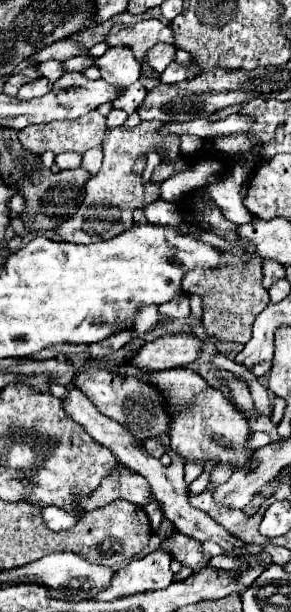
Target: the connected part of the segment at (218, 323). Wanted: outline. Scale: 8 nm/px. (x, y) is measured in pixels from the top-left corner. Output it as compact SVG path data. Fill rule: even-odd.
M245 248L251 262L243 262L239 256L233 256L231 252L225 252L227 266L219 270L191 270L185 274L183 288L201 296L203 300L203 326L207 336L221 340L221 342L237 342L247 344L251 336L251 326L257 318L257 314L267 306L269 294L261 284L261 258L249 248Z

